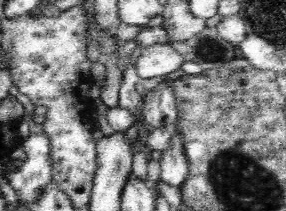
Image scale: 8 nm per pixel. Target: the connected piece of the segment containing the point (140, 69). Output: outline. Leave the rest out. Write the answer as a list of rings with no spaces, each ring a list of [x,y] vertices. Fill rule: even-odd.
[[[170,43],[152,44],[143,48],[141,55],[137,58],[137,73],[139,78],[157,78],[169,72],[179,70],[185,62],[179,51]]]

